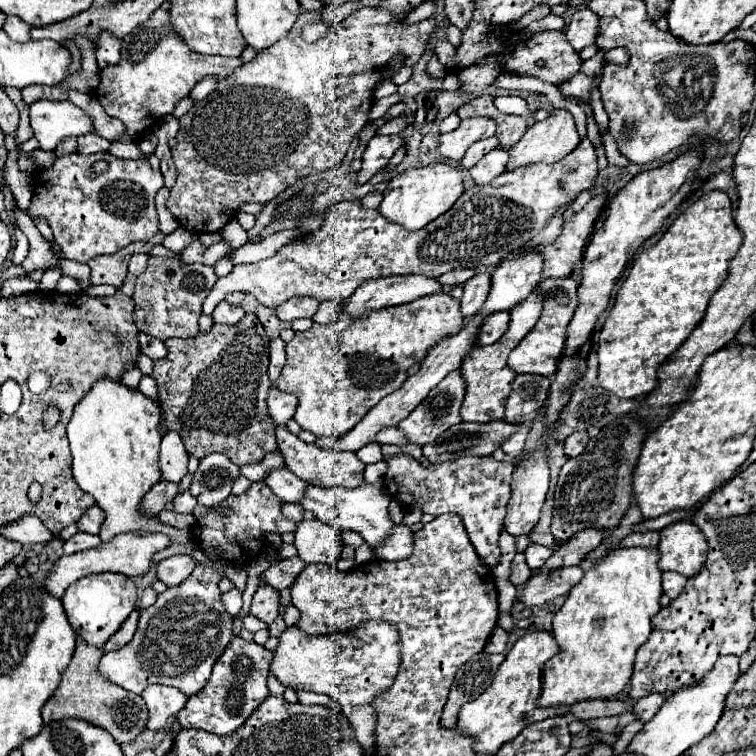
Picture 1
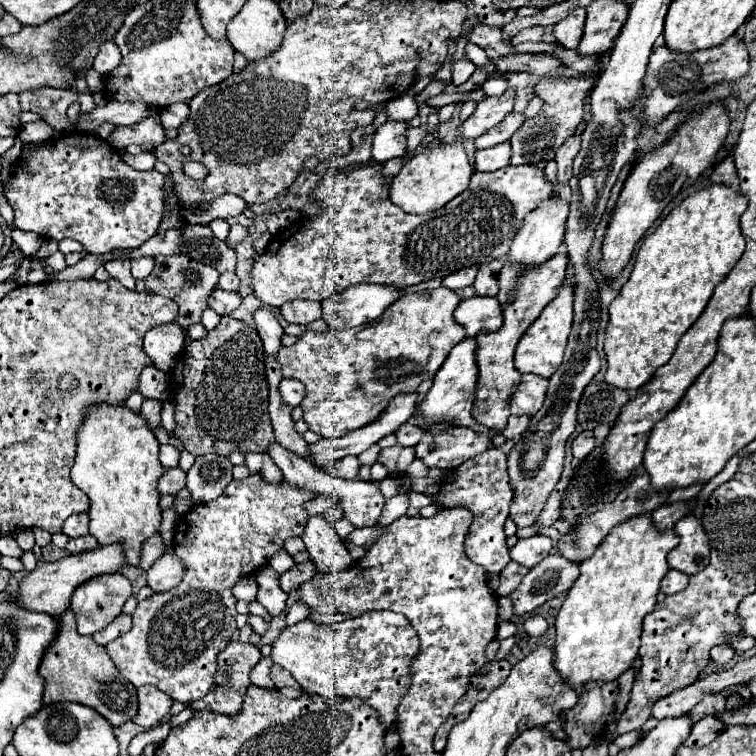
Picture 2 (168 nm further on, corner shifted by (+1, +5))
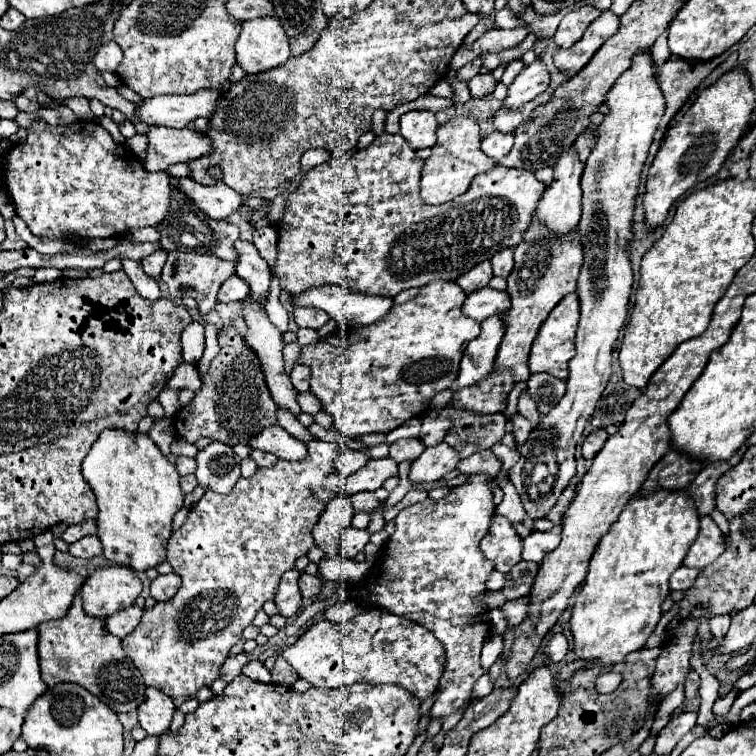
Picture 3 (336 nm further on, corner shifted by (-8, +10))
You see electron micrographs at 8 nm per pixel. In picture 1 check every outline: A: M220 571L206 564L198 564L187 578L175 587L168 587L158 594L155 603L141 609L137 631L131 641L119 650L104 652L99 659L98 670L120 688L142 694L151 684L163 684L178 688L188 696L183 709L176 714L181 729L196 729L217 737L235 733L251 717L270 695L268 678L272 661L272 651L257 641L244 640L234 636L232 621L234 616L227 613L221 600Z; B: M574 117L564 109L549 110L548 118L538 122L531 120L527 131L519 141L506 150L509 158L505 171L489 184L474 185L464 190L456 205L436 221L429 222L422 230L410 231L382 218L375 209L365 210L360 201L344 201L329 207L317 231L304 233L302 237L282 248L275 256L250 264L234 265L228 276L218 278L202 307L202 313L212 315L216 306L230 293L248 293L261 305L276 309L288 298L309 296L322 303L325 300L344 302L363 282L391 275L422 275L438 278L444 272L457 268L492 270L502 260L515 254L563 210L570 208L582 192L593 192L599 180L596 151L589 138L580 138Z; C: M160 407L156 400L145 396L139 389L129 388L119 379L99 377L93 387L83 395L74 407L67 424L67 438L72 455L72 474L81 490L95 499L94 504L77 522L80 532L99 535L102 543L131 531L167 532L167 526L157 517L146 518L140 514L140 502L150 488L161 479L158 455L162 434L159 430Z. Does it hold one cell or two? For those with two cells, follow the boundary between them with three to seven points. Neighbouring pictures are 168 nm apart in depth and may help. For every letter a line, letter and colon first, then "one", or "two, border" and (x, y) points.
A: two, border (233, 635), (214, 662), (204, 686), (188, 697)
B: two, border (580, 138), (573, 149), (558, 161), (552, 163), (540, 162), (524, 168), (506, 171)
C: two, border (96, 502), (105, 514), (98, 534)

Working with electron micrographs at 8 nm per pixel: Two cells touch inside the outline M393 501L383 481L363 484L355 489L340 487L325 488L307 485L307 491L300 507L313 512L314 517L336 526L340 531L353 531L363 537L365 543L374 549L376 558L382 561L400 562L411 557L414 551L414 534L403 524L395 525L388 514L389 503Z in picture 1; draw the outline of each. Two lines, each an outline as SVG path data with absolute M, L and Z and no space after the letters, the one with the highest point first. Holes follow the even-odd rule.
M383 481L374 484L363 484L355 489L340 487L325 488L307 485L307 491L300 507L313 512L314 517L336 526L340 531L353 531L363 537L371 548L382 546L392 538L392 531L396 529L395 522L388 514L389 503L393 501L385 489Z
M403 524L396 525L392 538L382 546L376 546L376 558L382 561L400 562L411 557L414 551L414 534Z

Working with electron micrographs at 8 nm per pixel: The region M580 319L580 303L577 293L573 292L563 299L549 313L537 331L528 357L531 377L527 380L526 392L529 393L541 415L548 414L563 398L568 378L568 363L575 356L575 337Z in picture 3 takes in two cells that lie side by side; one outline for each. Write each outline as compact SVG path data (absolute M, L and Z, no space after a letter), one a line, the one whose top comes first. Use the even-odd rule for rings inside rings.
M573 292L563 299L553 311L549 313L541 327L537 331L537 337L531 346L528 357L529 368L531 373L546 373L550 376L566 381L568 378L568 363L575 356L576 344L575 337L580 319L580 303L577 293Z
M531 373L527 380L526 392L529 393L541 415L548 414L563 398L566 391L566 381L546 373Z

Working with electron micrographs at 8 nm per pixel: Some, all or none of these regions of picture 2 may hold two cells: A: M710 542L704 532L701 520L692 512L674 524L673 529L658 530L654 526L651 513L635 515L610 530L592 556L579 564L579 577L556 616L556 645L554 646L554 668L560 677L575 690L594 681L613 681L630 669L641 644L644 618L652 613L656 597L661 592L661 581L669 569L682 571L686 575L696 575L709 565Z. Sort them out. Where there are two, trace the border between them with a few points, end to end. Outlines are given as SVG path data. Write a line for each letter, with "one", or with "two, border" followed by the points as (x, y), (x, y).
A: two, border (673, 527), (679, 543), (666, 556), (667, 564), (671, 568)

